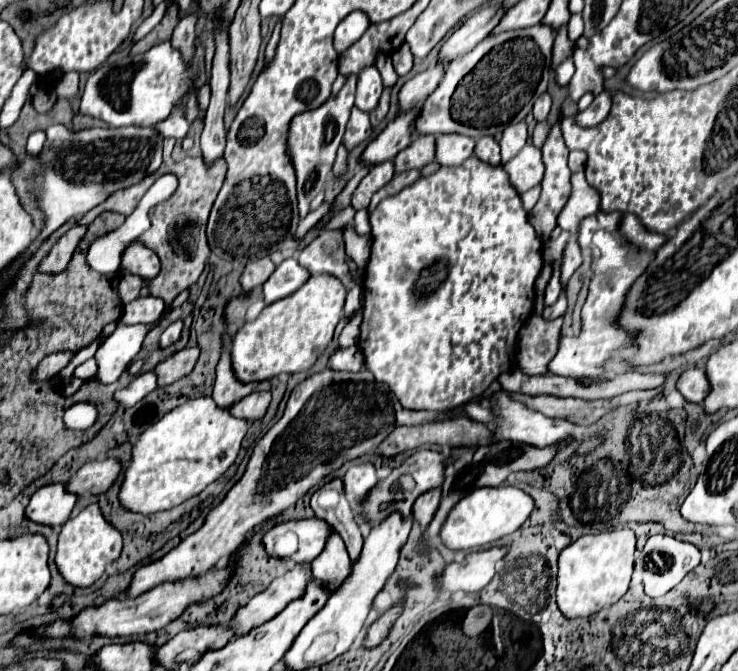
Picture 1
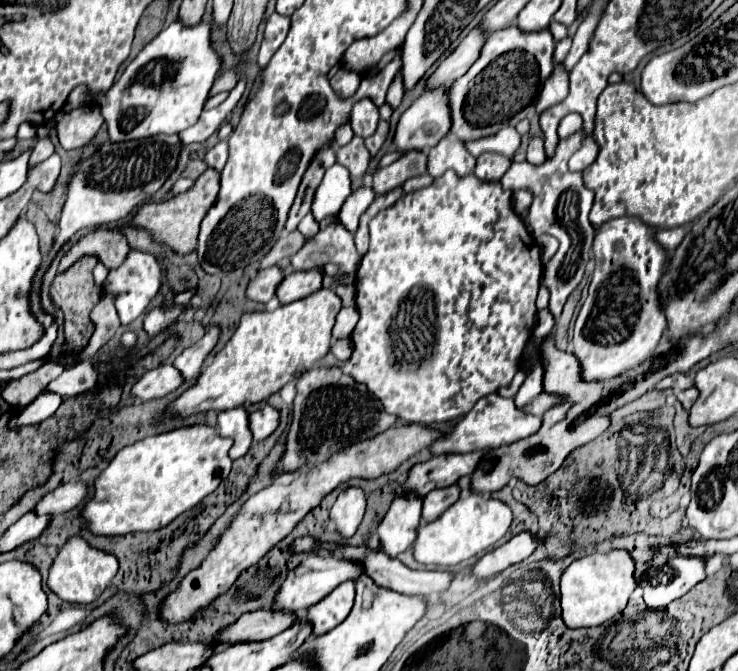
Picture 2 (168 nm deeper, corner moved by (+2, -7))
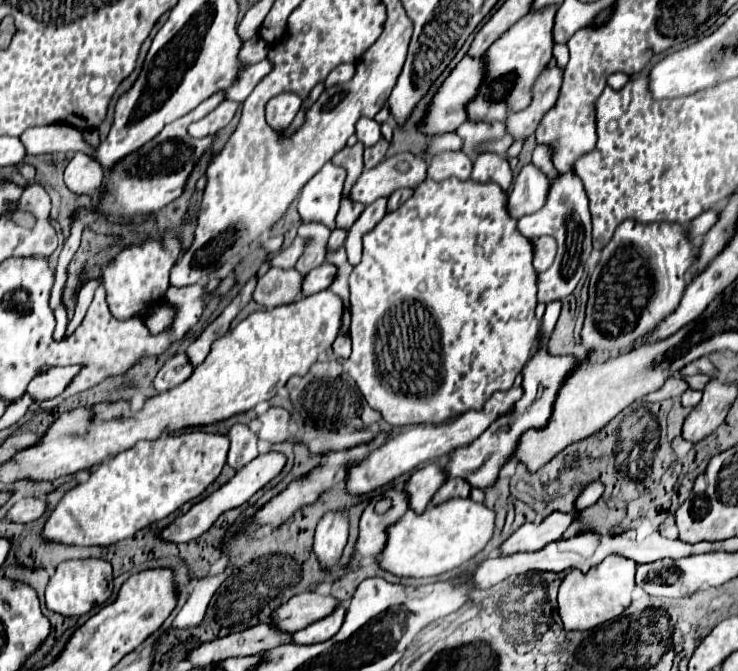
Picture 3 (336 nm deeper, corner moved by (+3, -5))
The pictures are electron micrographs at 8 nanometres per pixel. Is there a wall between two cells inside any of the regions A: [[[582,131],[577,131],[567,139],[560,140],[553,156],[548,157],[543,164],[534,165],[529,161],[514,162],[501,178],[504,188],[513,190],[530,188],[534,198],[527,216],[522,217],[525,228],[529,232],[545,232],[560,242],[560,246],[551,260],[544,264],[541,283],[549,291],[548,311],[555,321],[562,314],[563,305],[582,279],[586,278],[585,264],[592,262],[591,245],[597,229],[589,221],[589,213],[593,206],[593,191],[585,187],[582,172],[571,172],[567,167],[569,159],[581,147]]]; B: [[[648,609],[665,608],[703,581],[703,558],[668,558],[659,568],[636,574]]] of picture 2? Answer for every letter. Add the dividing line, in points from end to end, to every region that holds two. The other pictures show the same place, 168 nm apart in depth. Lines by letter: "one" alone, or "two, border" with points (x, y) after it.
A: one
B: one

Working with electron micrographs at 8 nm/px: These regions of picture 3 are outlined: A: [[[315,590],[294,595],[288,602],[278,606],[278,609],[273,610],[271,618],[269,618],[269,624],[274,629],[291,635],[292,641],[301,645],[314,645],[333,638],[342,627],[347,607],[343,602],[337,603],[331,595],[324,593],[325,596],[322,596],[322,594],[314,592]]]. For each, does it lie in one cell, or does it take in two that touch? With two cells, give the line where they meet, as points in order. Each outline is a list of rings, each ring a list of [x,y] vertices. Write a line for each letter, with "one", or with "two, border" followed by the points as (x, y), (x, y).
A: two, border (337, 603), (329, 614), (312, 621), (291, 635)

